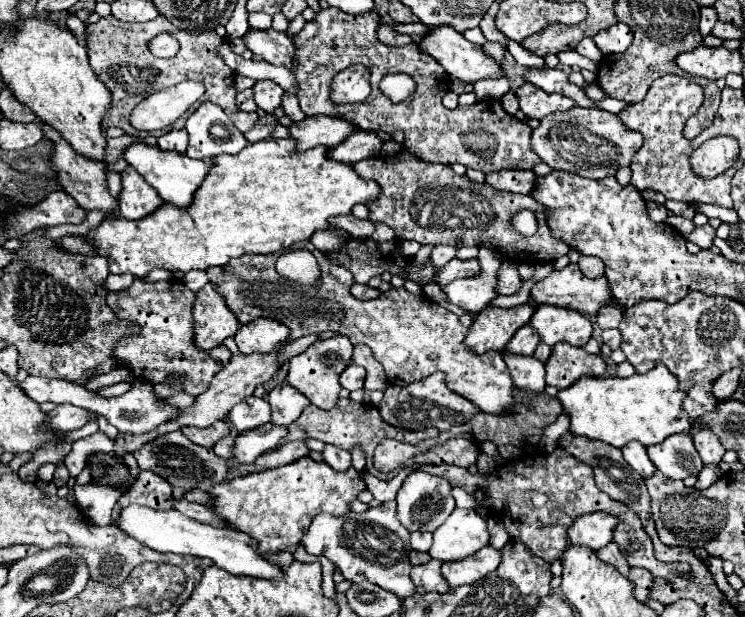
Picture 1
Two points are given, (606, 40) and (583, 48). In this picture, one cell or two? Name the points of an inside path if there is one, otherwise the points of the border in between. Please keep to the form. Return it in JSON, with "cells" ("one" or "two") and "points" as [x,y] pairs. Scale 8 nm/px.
{"cells":"two","points":[[593,37],[593,40],[595,41],[597,48],[599,48],[599,50],[601,50],[601,52],[606,57]]}

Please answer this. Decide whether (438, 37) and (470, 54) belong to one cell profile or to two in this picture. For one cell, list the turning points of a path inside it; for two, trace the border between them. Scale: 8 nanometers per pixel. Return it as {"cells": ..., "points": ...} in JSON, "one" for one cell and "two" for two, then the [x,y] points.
{"cells":"one","points":[[466,54]]}

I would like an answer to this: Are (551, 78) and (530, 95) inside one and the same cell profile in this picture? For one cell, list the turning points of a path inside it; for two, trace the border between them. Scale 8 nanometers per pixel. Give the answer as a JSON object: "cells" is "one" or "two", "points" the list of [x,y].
{"cells":"two","points":[[526,83],[533,83],[533,86],[538,86],[548,93],[564,94],[567,98],[574,100],[576,105]]}

